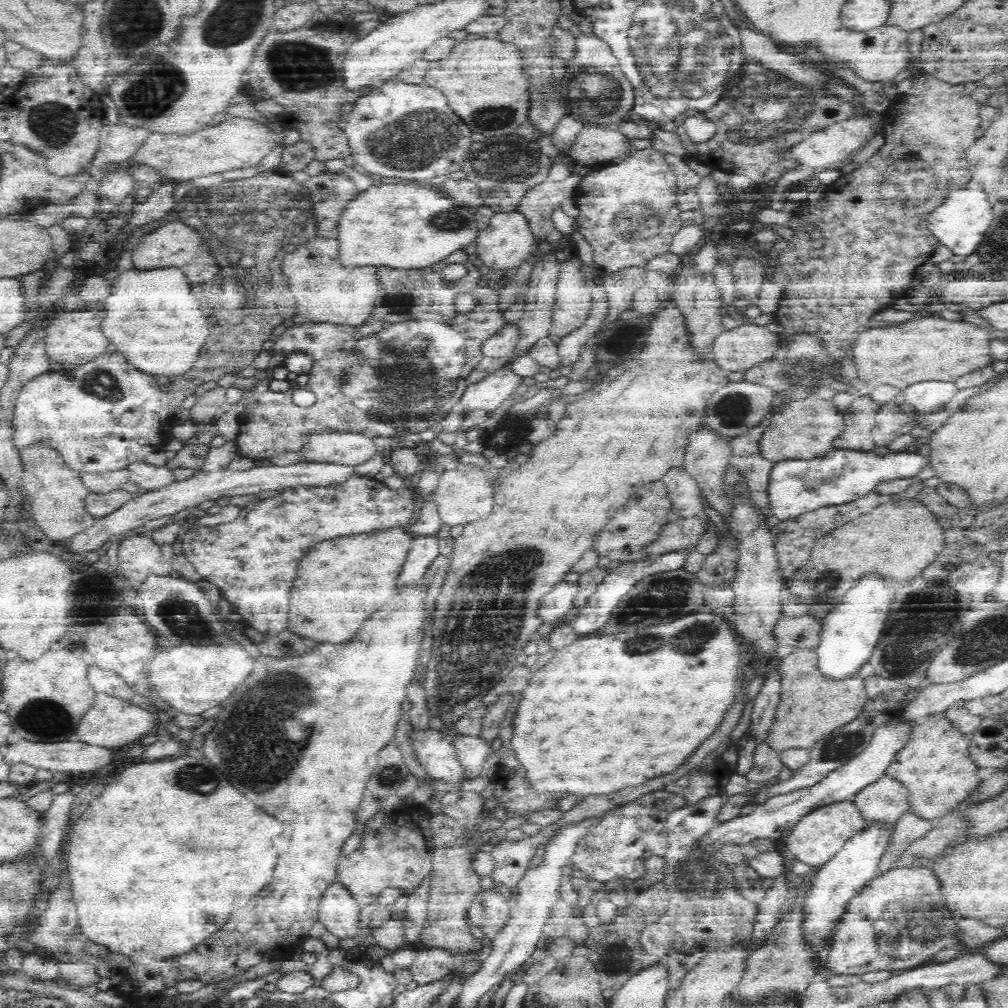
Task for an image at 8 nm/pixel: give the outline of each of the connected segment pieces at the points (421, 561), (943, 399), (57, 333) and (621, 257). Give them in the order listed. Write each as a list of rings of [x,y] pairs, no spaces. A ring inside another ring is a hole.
[[[424,533],[412,535],[412,546],[408,551],[408,558],[400,576],[400,584],[406,582],[416,582],[420,580],[420,576],[425,574],[428,566],[439,554],[438,546],[440,538],[436,533]]]
[[[920,382],[905,388],[903,394],[913,410],[929,413],[942,410],[959,389],[954,382]]]
[[[56,310],[49,319],[49,325],[45,329],[45,351],[52,362],[74,363],[83,365],[94,360],[106,352],[110,344],[104,336],[100,326],[104,318],[102,310],[59,311]]]
[[[632,150],[614,163],[597,167],[593,173],[584,177],[574,193],[574,209],[580,232],[593,250],[594,265],[601,271],[617,272],[628,266],[643,267],[655,256],[668,253],[673,236],[682,227],[678,217],[681,211],[695,210],[701,206],[693,188],[684,192],[675,189],[675,176],[656,150]]]

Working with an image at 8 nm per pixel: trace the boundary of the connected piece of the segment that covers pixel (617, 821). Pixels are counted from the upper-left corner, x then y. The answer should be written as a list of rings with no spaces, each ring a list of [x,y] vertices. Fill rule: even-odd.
[[[656,789],[636,800],[615,806],[594,820],[586,834],[577,840],[570,862],[582,870],[584,876],[603,883],[621,876],[644,876],[646,862],[650,858],[664,857],[667,852],[669,844],[664,824],[668,814],[685,804],[682,797]],[[586,846],[590,846],[593,851],[589,852]]]

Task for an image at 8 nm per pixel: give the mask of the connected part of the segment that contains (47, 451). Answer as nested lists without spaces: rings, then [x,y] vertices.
[[[36,441],[23,446],[19,451],[24,466],[21,482],[30,496],[32,516],[48,536],[52,536],[56,541],[68,540],[96,522],[96,518],[85,511],[88,491],[80,480],[78,470],[68,465],[54,445],[46,441]]]

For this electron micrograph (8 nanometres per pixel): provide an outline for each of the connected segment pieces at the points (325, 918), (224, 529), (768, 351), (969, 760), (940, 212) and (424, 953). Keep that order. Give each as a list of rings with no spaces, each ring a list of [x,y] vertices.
[[[334,880],[324,889],[318,899],[318,908],[318,920],[328,932],[348,938],[360,931],[362,908],[342,882]]]
[[[354,472],[343,481],[324,483],[324,486],[305,485],[292,486],[276,496],[255,500],[228,524],[197,524],[181,533],[183,554],[203,580],[218,584],[246,624],[261,634],[276,634],[287,628],[294,574],[310,546],[332,536],[370,528],[409,527],[415,520],[419,494],[408,483],[403,488],[390,488],[376,477]]]
[[[742,323],[731,330],[723,330],[713,342],[714,362],[723,369],[731,371],[742,371],[758,364],[772,360],[779,352],[779,334],[768,330],[766,325]]]
[[[943,712],[930,714],[914,723],[907,736],[908,740],[894,754],[885,772],[899,778],[908,787],[912,812],[923,817],[929,815],[929,820],[938,820],[980,781],[980,776],[976,773],[978,763],[969,754],[971,734],[961,731]]]
[[[962,190],[955,192],[949,196],[941,206],[928,216],[927,228],[932,237],[942,245],[946,246],[955,256],[968,256],[980,246],[982,238],[990,231],[995,220],[994,204],[990,204],[992,200],[982,191],[970,192],[970,190]]]
[[[438,947],[419,950],[408,970],[417,984],[434,982],[442,978],[457,962],[457,955]]]

